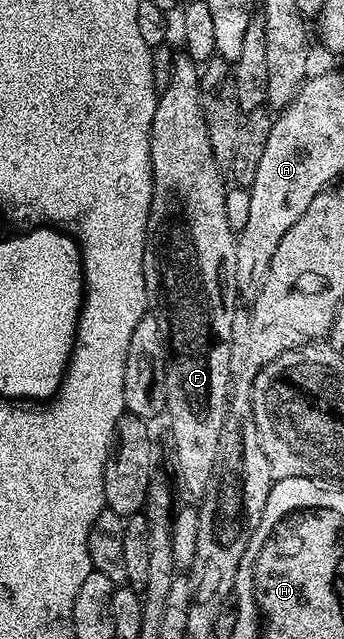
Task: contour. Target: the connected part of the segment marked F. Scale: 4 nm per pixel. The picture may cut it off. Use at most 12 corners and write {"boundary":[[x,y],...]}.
{"boundary":[[172,61],[150,127],[144,244],[168,351],[176,471],[216,469],[236,238],[200,69]]}

